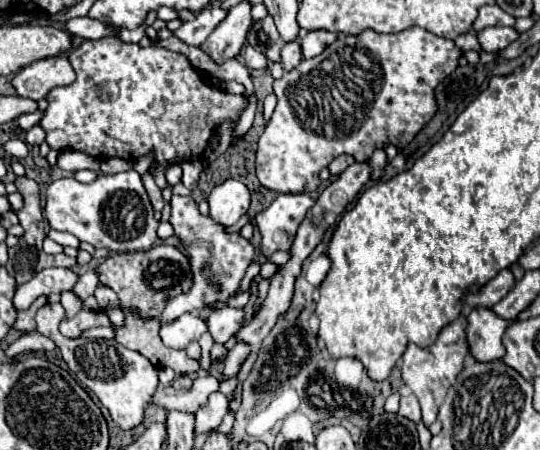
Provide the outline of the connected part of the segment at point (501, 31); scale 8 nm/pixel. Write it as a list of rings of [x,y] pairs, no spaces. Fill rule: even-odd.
[[[485,27],[481,31],[477,31],[477,41],[481,45],[483,53],[493,53],[499,51],[501,47],[507,47],[509,43],[513,43],[513,39],[517,39],[519,33],[513,27]]]

